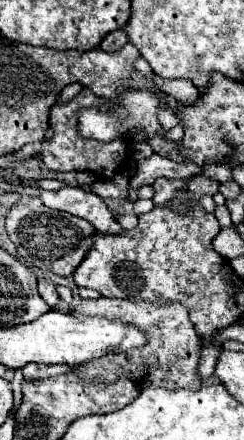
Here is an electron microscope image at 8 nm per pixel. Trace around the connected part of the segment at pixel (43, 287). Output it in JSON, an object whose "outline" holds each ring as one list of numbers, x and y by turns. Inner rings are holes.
{"outline":[[40,278,40,280,38,280,38,292,42,294,42,298,44,298,50,306,54,306,54,304,58,302,58,292,56,292,56,286,54,286,50,280]]}

